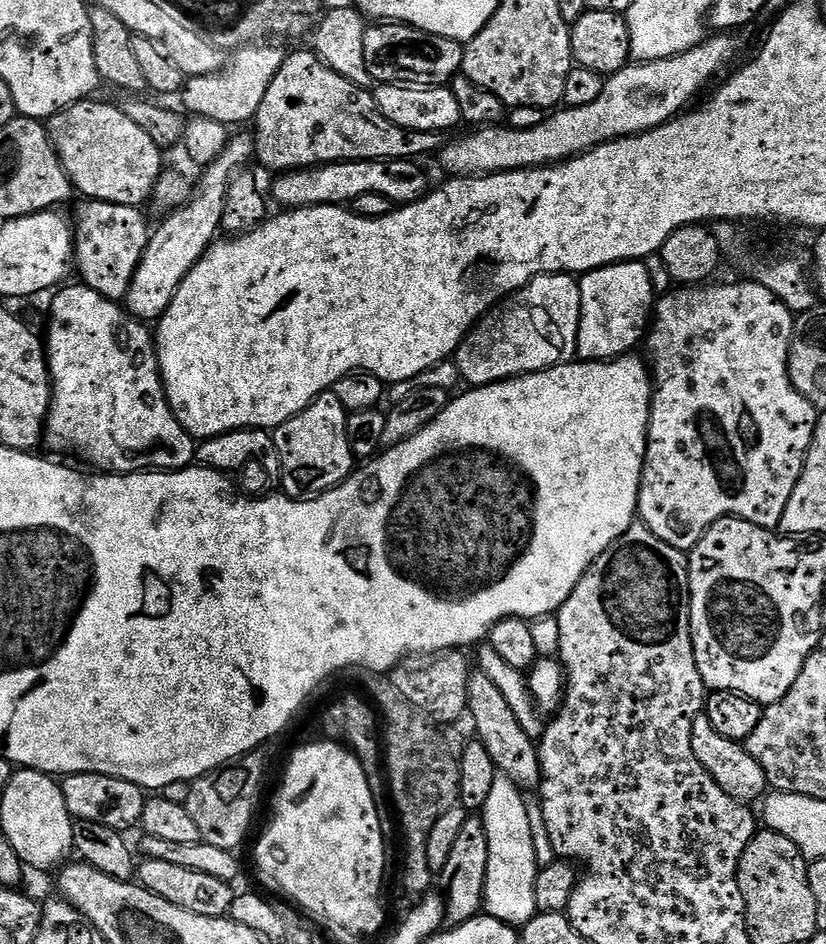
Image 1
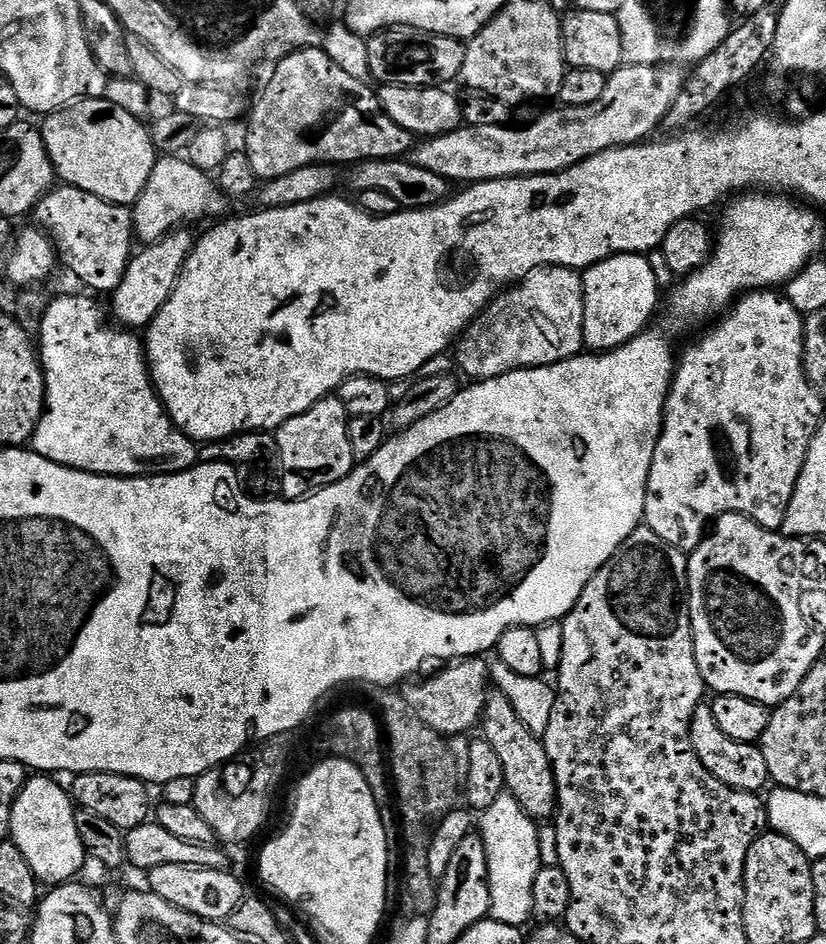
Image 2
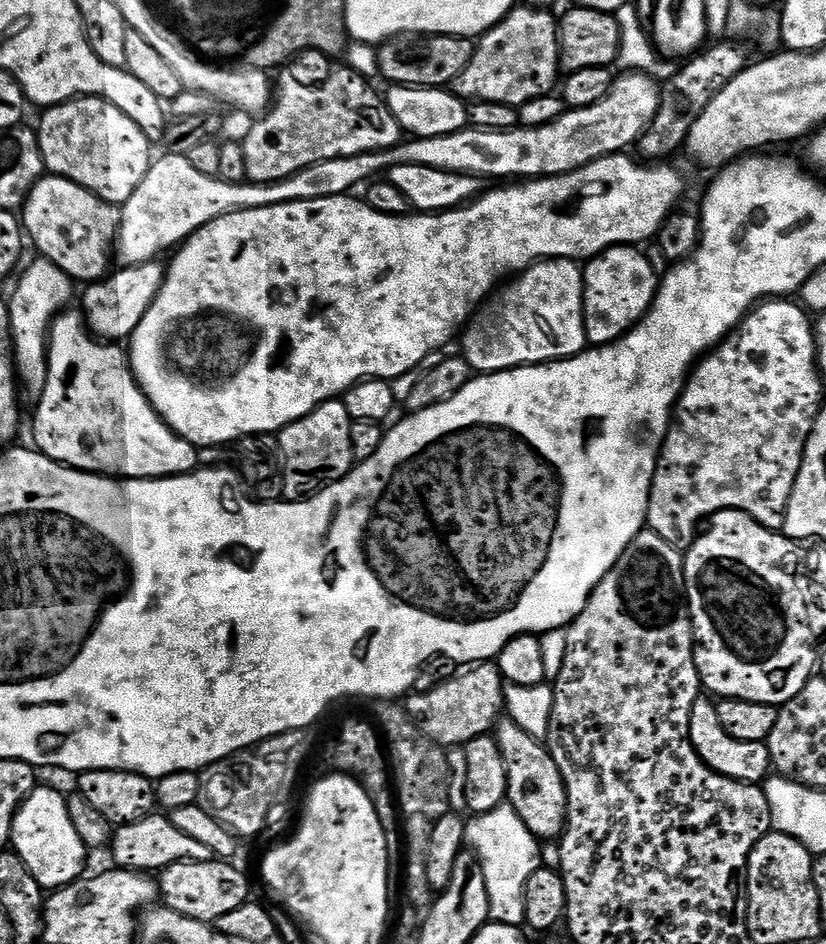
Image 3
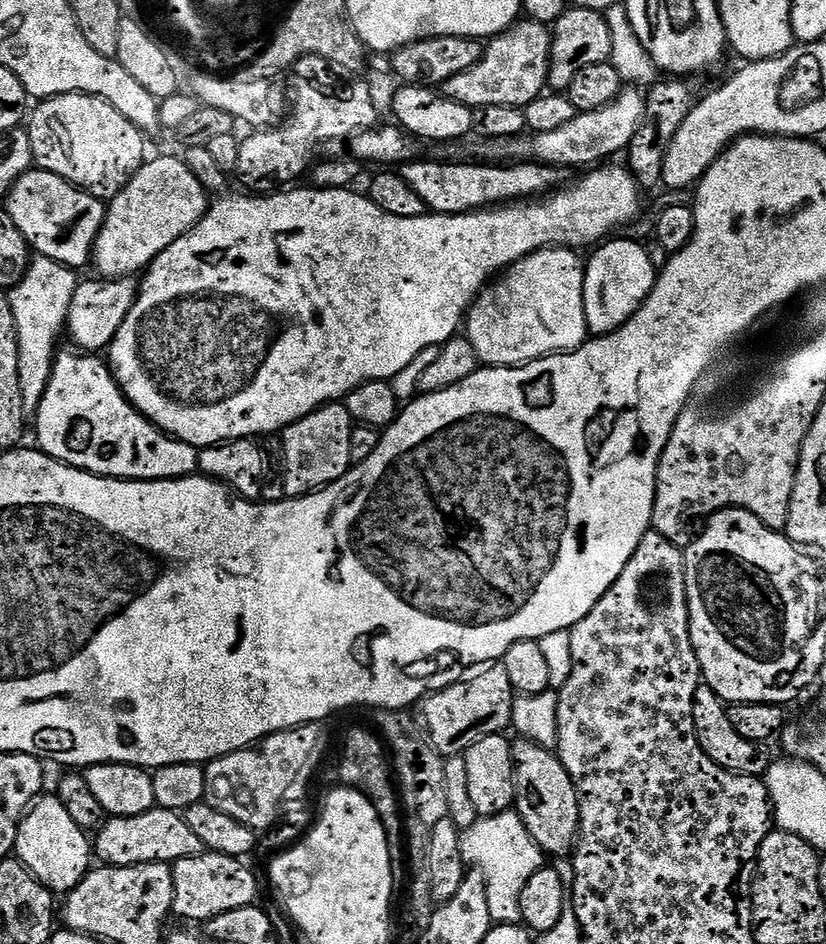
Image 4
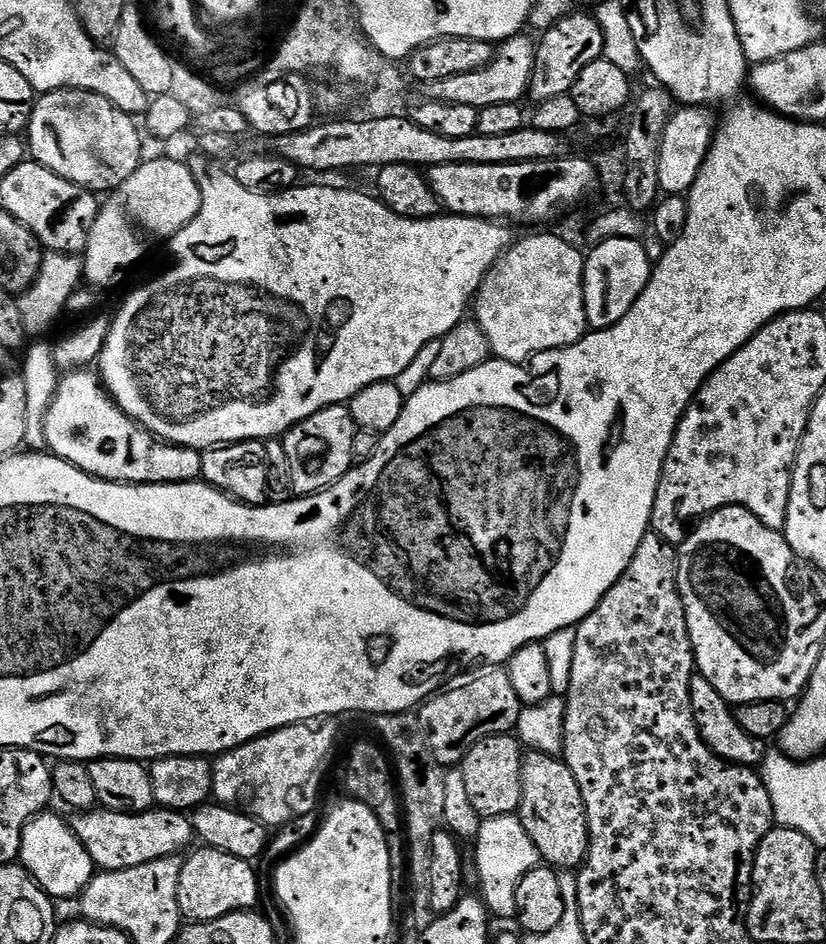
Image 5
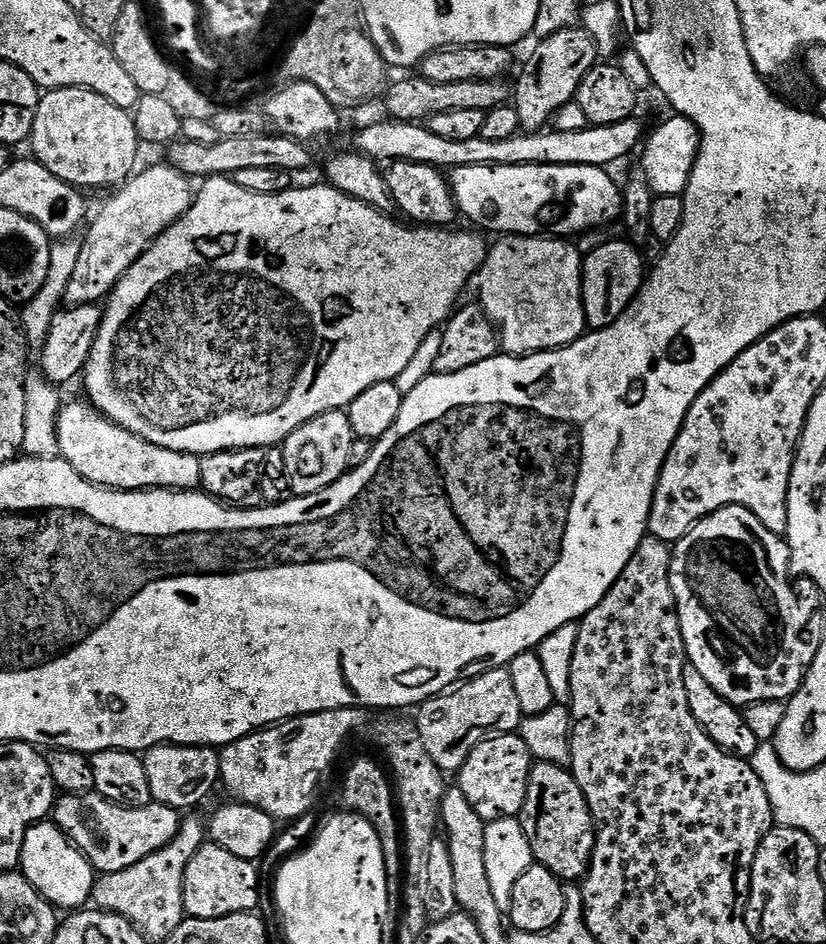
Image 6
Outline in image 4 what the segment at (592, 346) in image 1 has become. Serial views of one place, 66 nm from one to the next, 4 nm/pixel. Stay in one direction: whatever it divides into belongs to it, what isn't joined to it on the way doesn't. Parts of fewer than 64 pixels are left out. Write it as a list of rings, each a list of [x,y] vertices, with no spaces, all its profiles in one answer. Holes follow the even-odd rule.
[[[616,239],[601,243],[593,256],[587,257],[584,269],[586,322],[589,333],[596,336],[618,331],[642,306],[658,275],[657,268],[650,266],[650,254],[646,254],[643,243]]]

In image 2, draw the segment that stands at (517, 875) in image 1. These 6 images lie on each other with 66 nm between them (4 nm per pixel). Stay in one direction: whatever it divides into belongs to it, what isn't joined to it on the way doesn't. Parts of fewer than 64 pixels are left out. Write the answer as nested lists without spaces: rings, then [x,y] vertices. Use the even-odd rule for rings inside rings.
[[[500,796],[494,806],[487,808],[479,817],[486,854],[488,855],[488,885],[492,899],[491,919],[515,928],[533,919],[532,891],[534,878],[542,867],[540,860],[540,832],[537,821],[527,816],[514,797]]]

